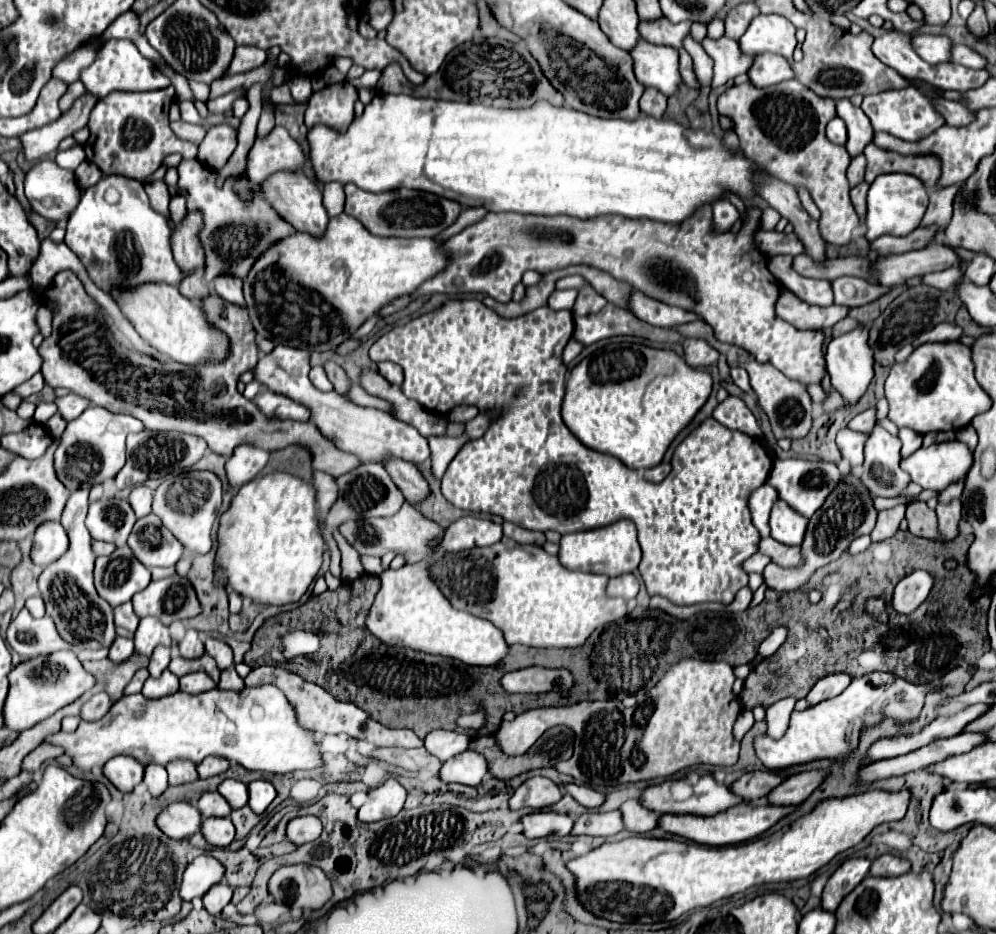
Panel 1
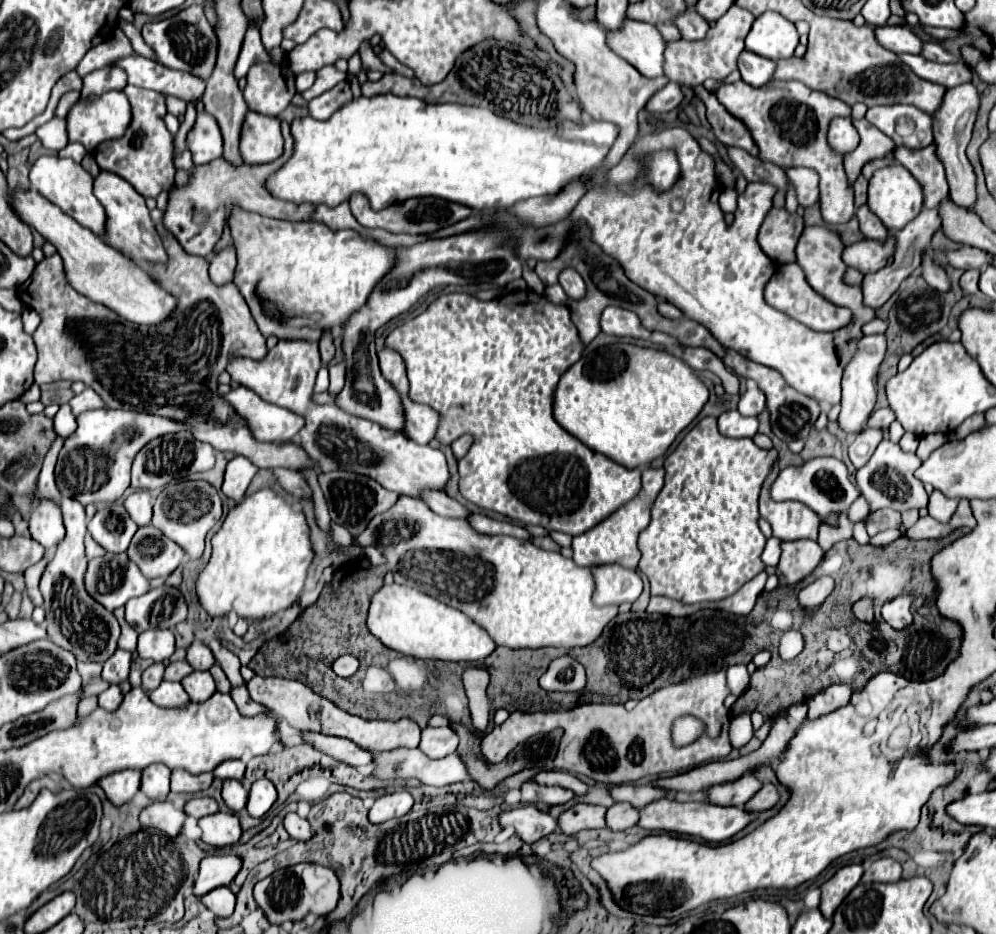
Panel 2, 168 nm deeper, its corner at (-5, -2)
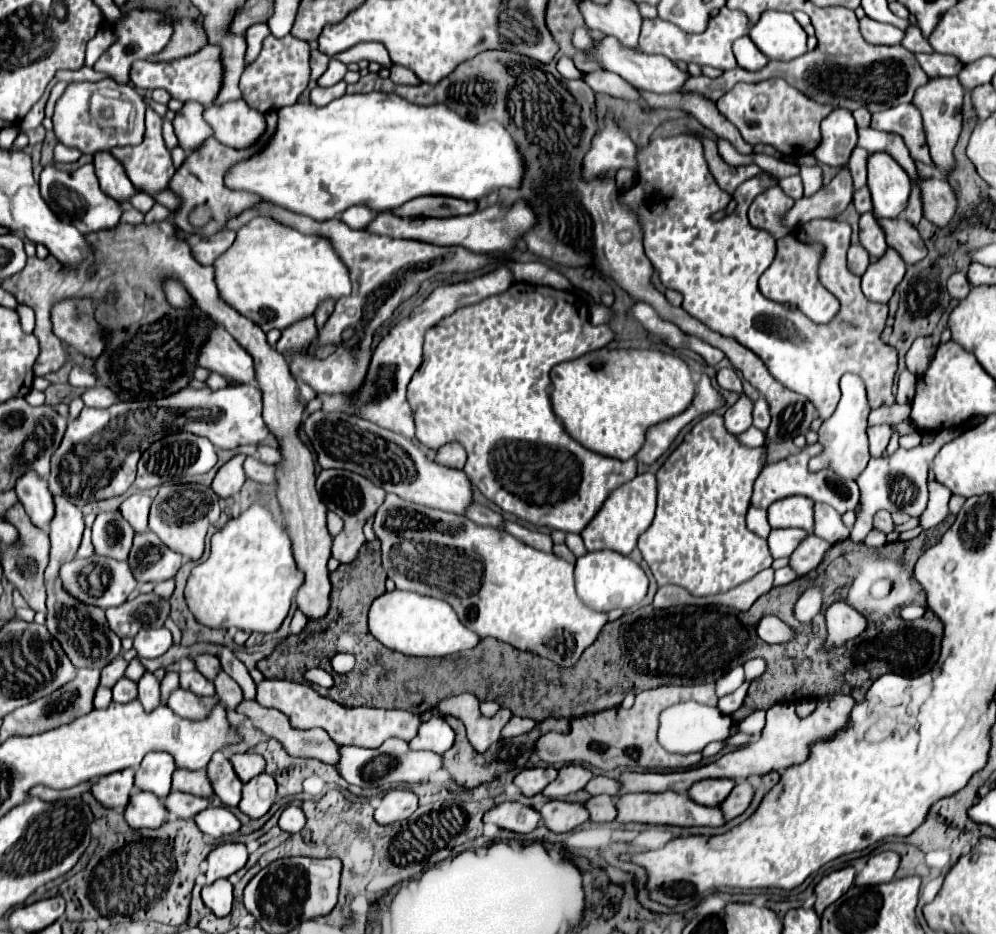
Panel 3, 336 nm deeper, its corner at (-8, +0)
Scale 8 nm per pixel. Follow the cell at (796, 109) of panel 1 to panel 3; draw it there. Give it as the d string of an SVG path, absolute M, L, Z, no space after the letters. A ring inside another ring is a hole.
M770 78L758 84L736 84L730 92L718 98L718 110L740 130L748 144L770 144L786 156L802 156L820 144L820 122L834 110L832 106L818 104L798 92L782 78ZM752 96L768 96L764 110L756 110L750 100Z

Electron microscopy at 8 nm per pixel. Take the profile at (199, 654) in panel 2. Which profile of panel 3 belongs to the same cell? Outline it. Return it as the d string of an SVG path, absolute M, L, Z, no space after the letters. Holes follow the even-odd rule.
M202 654L202 656L196 656L194 658L196 662L196 668L200 674L204 674L208 680L214 680L216 674L220 672L220 660L216 656L210 656L210 654Z

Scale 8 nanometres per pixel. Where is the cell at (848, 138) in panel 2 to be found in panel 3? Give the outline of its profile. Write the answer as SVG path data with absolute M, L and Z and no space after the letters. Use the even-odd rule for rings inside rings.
M834 108L822 120L822 142L814 156L828 166L846 166L846 160L850 158L856 140L858 134L852 112L846 108Z

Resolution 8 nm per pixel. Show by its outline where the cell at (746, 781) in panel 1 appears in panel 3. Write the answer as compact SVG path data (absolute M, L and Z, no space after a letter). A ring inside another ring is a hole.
M706 778L688 788L688 798L702 804L702 806L718 806L734 788L730 778Z

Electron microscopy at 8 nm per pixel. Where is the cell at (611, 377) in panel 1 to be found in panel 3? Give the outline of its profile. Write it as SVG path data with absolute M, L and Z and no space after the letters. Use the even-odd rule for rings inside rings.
M596 350L580 358L560 362L550 372L552 378L552 410L562 422L564 430L584 448L592 452L606 454L610 458L628 460L632 458L644 442L646 430L662 420L668 420L684 412L694 398L696 384L692 380L688 364L668 352L660 350Z

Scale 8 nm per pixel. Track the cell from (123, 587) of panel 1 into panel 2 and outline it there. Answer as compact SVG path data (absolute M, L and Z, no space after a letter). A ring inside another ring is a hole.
M109 552L101 558L89 560L85 586L99 604L103 604L107 610L115 610L125 606L129 598L145 594L149 590L149 578L141 574L125 552Z

